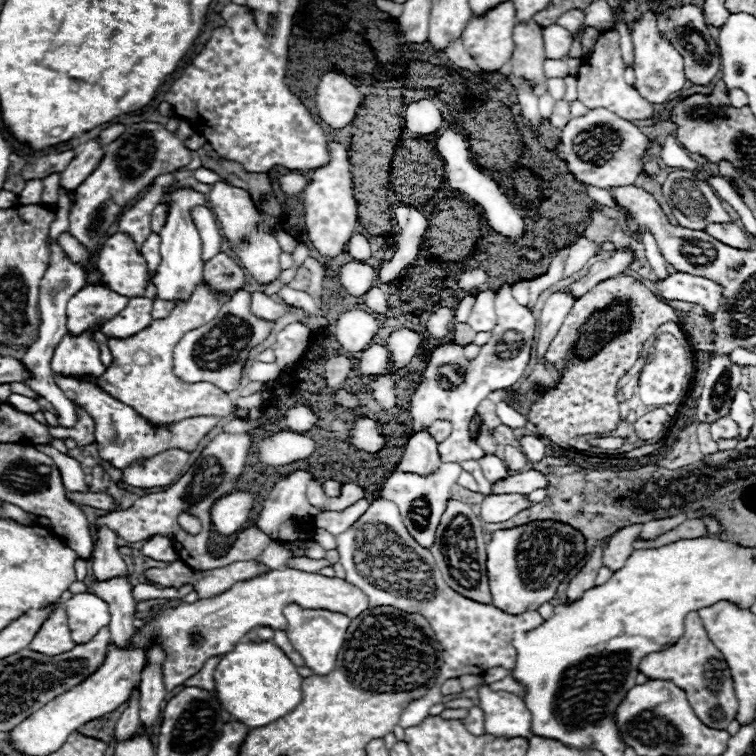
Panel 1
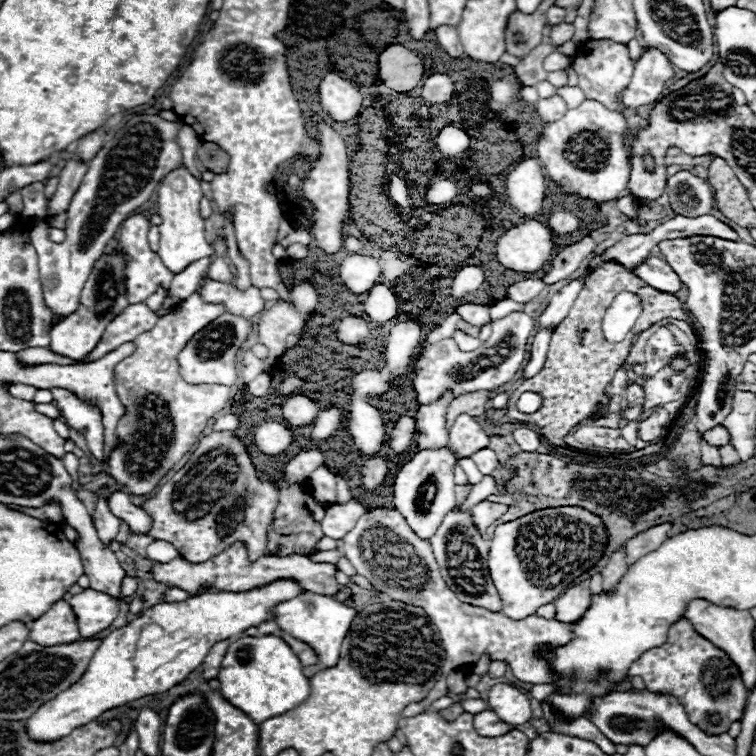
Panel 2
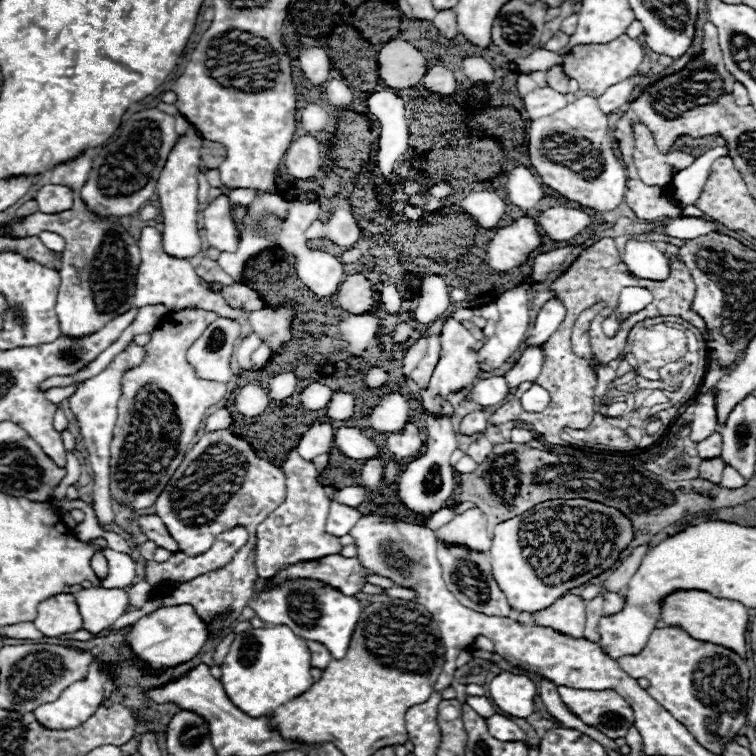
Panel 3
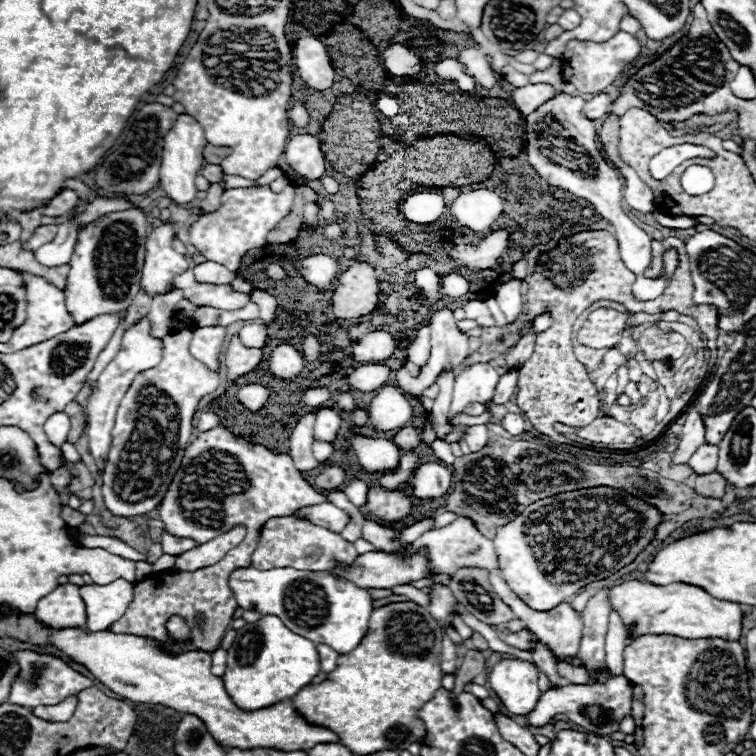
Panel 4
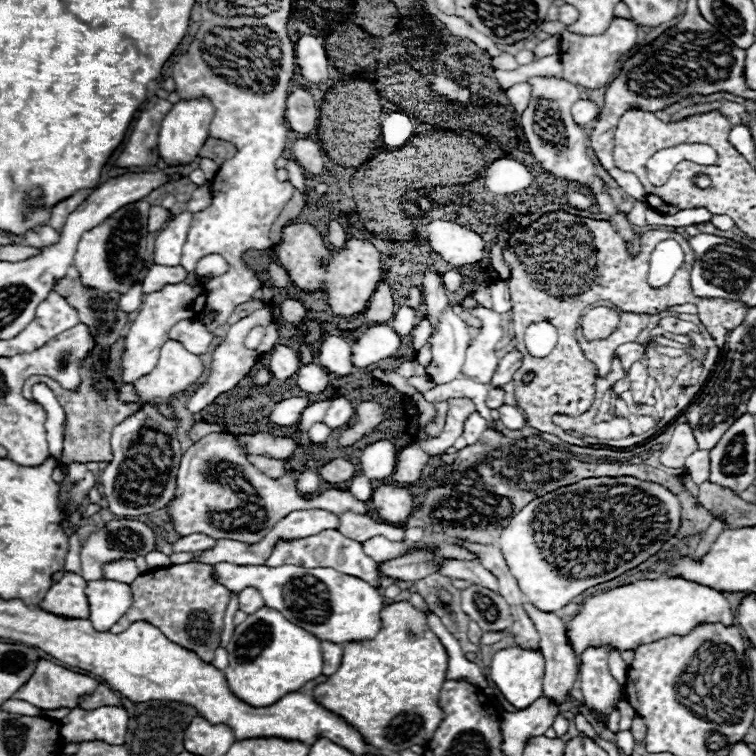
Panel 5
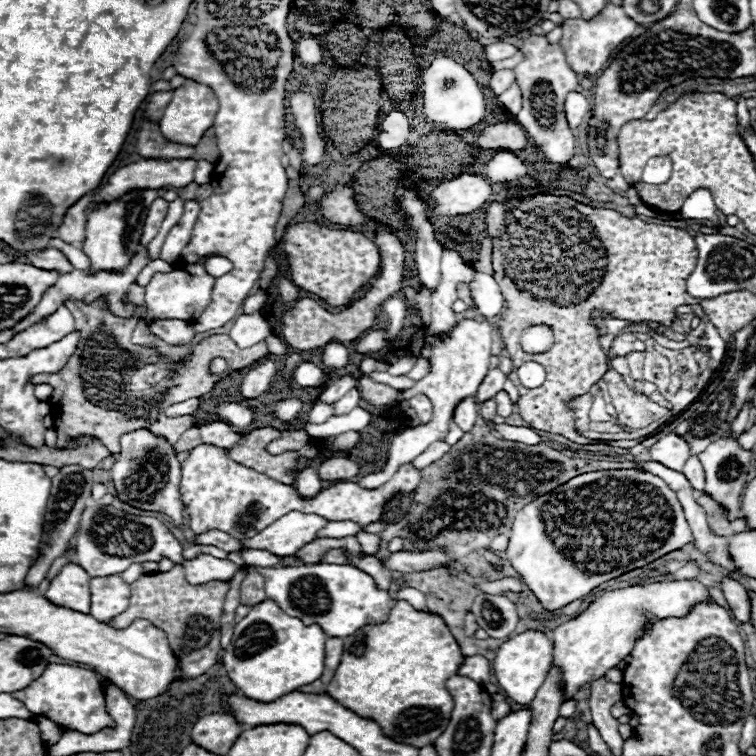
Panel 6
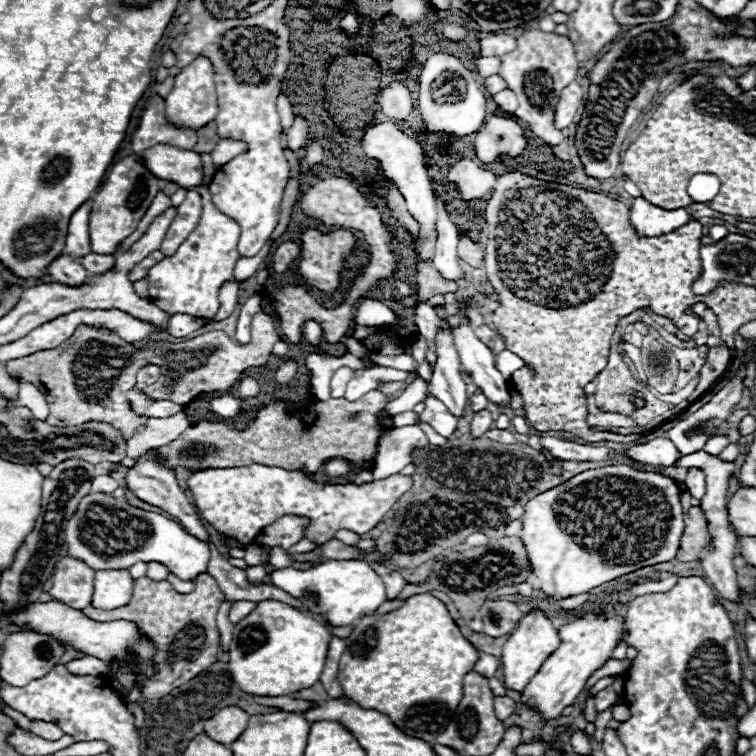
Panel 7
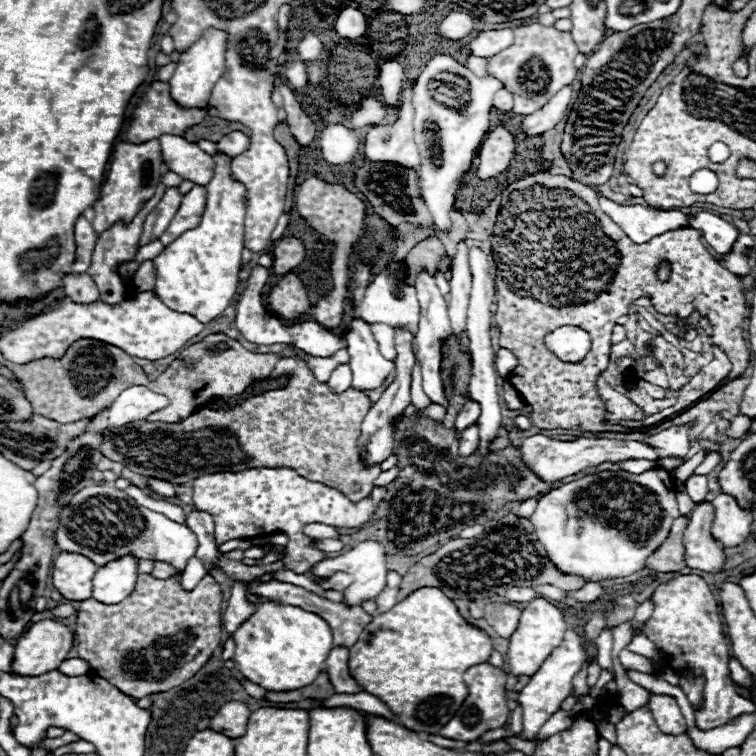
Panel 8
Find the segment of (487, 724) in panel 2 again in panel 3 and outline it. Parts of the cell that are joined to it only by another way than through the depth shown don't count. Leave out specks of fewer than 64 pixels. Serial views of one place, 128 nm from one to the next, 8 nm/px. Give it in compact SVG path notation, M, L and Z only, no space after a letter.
M494 714L488 718L488 730L494 738L498 740L508 740L508 742L524 742L526 744L526 734L524 730L510 718L502 714Z

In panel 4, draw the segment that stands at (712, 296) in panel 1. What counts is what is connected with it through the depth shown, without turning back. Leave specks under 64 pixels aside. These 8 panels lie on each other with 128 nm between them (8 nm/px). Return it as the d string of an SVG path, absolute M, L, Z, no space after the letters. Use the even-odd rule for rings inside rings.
M558 92L554 98L538 106L532 114L526 116L526 154L532 168L548 180L548 184L564 188L578 198L588 200L594 210L616 226L616 240L620 244L620 256L624 264L638 276L644 274L644 268L650 264L650 236L634 226L630 216L622 208L622 178L616 168L612 168L596 146L596 126L592 120L580 114L584 106L582 98ZM554 122L562 128L554 130Z

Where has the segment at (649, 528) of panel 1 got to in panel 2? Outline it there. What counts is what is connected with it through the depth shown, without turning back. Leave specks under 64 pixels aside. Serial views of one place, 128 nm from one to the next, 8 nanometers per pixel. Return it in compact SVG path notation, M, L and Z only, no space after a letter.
M666 522L666 524L658 524L642 534L638 534L636 538L632 538L628 544L626 544L626 564L632 566L640 556L656 550L666 538L668 538L668 532L672 528L672 522Z

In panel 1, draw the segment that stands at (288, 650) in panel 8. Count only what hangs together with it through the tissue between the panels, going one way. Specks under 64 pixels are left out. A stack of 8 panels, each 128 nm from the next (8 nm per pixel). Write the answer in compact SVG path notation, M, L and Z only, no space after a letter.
M270 640L266 642L242 642L234 650L226 652L216 670L216 692L222 706L232 718L244 722L248 728L266 726L302 702L302 676L290 658Z

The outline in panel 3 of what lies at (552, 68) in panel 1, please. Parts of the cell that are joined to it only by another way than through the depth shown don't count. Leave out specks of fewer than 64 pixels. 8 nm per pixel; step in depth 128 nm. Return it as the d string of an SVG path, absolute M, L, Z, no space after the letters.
M538 48L538 50L534 50L528 58L526 58L526 62L522 62L520 64L520 72L522 70L546 70L548 66L552 66L552 64L562 64L562 60L564 60L564 56L558 56L558 54L554 54L554 52L550 52L550 50L542 50L542 48Z

